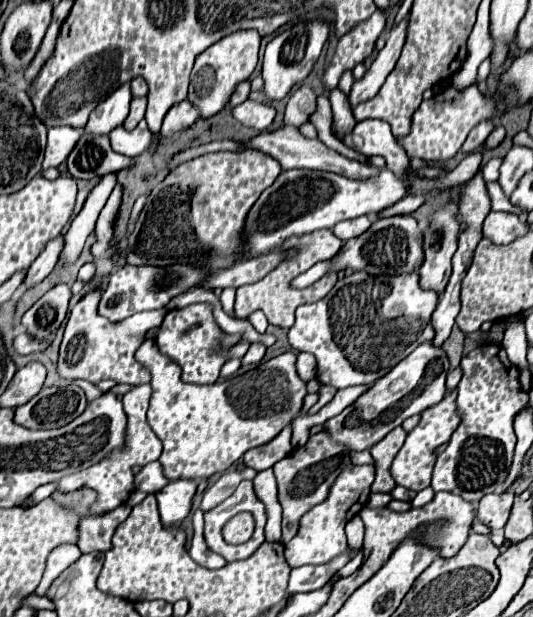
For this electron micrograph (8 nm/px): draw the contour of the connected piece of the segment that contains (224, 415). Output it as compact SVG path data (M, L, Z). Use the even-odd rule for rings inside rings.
M145 340L141 348L135 352L137 362L149 368L151 372L151 406L147 412L147 422L161 438L163 444L163 454L159 458L159 464L163 468L163 476L167 480L177 480L177 478L209 478L217 472L223 472L237 464L243 454L251 448L265 446L265 442L273 440L285 428L289 422L293 422L303 406L303 398L307 396L305 382L297 376L295 370L295 360L297 356L293 352L279 354L267 362L261 362L257 368L239 374L235 378L215 382L211 386L195 386L195 384L185 384L181 380L181 368L173 360L169 360L165 354L159 352L157 344L153 340Z

